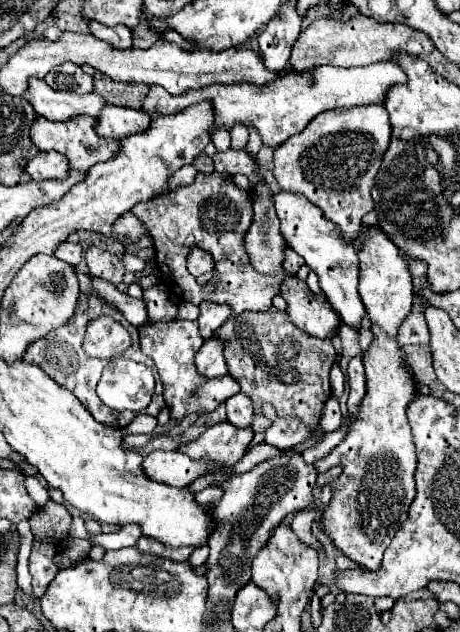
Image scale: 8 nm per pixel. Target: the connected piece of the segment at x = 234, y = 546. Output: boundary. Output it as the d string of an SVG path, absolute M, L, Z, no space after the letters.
M276 456L266 462L260 462L246 474L232 476L222 484L224 496L214 508L216 518L224 518L224 526L212 534L208 540L210 556L206 560L206 580L208 580L208 598L206 604L210 610L224 604L232 610L238 590L250 582L252 560L258 550L268 542L274 528L284 520L286 514L306 508L314 500L314 482L316 468L308 466L302 456Z

